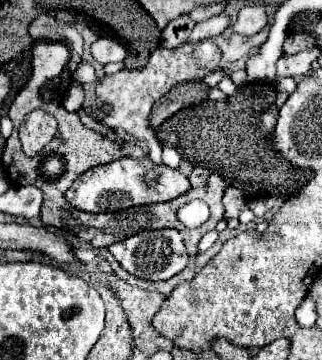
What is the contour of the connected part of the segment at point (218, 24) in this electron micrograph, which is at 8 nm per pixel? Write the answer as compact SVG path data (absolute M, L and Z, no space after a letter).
M211 17L207 21L201 21L193 27L187 43L199 43L203 39L209 37L217 37L219 33L223 33L223 29L229 25L229 17Z

